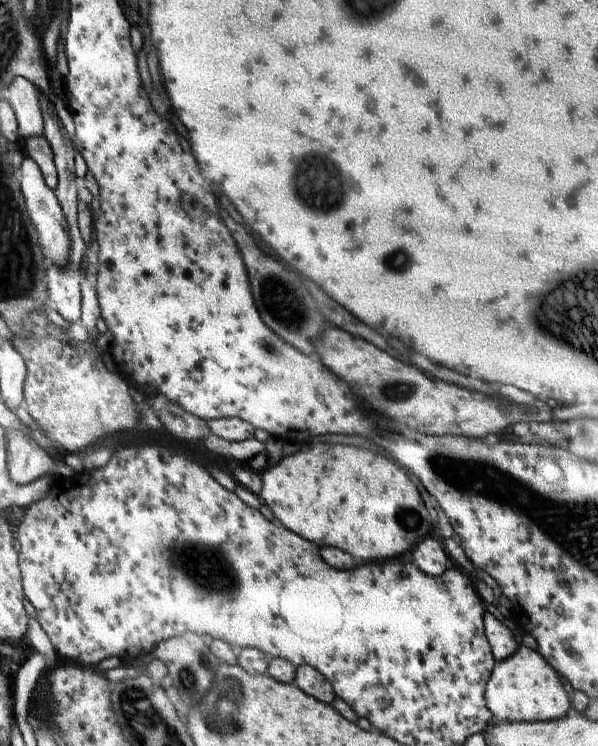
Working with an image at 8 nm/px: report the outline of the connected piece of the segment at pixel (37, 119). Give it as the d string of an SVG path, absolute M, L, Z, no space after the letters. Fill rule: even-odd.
M16 77L2 92L2 99L11 104L19 126L21 140L42 136L44 120L40 112L40 91L24 77Z

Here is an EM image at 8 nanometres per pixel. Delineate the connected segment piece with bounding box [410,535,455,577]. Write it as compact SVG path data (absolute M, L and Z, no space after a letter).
M428 535L415 545L410 552L410 559L424 574L437 577L455 565L451 563L448 555L445 548L442 548L442 544Z

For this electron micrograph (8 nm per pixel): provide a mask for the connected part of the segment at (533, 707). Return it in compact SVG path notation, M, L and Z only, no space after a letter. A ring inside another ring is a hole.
M521 644L510 658L497 661L486 683L484 700L492 714L502 722L556 720L572 710L570 698L556 671L535 650Z

